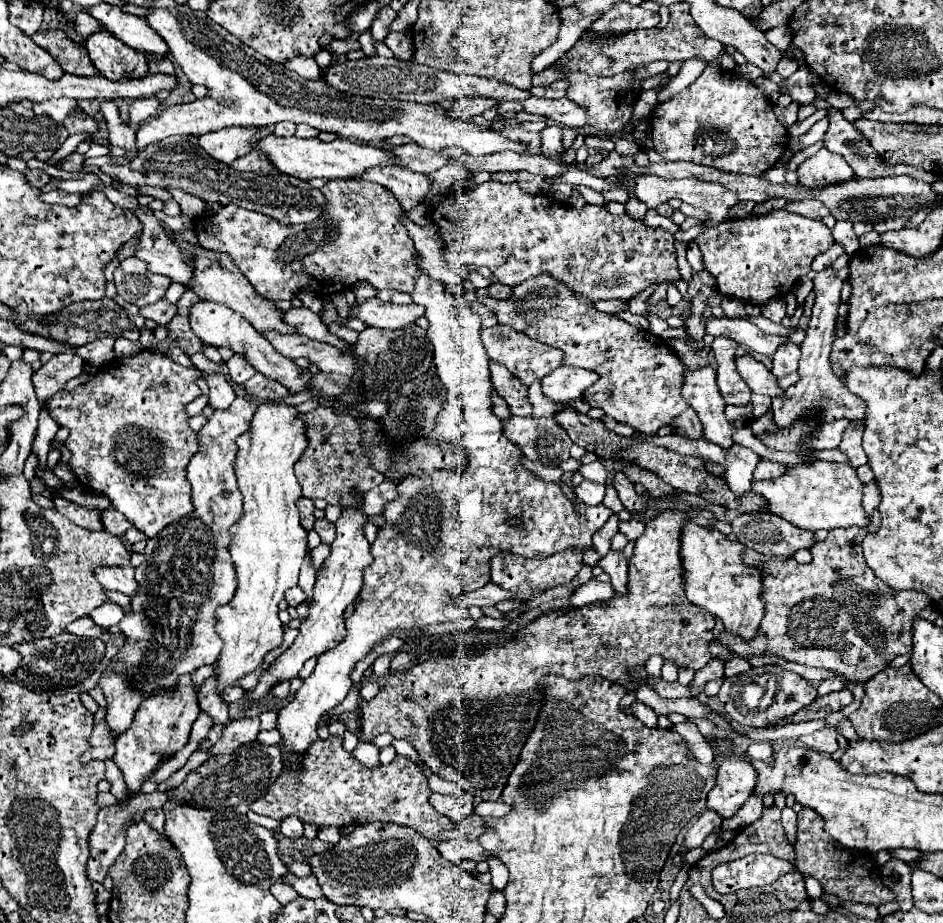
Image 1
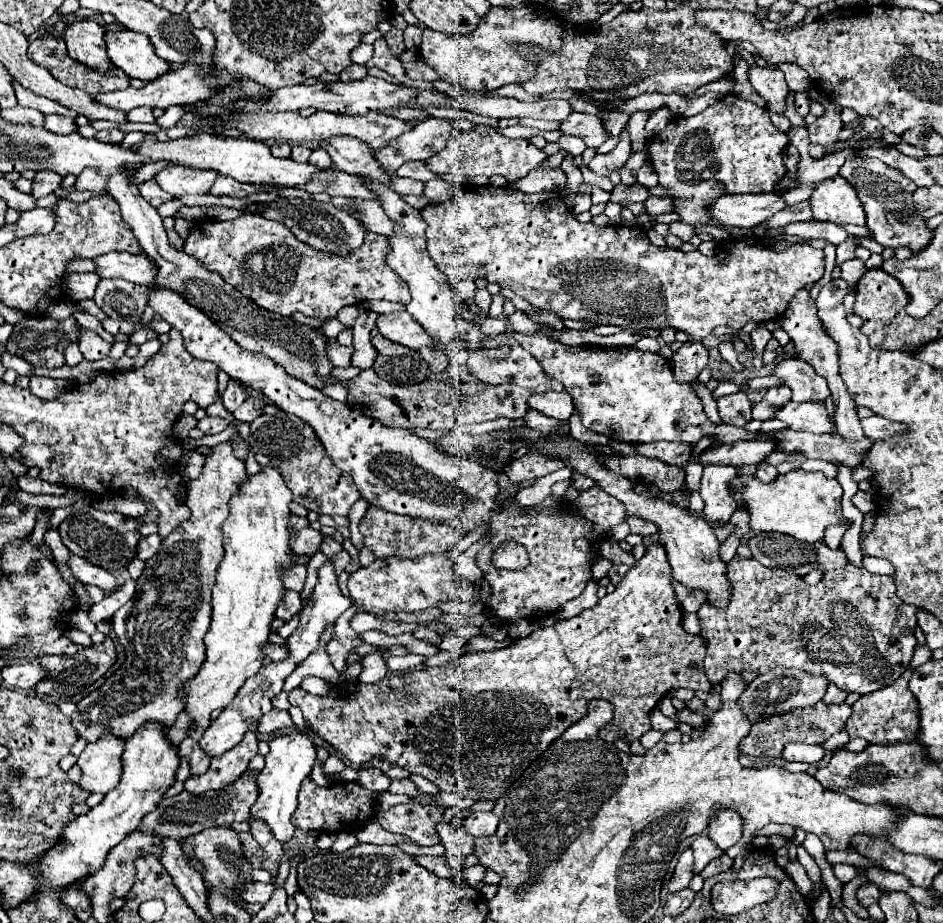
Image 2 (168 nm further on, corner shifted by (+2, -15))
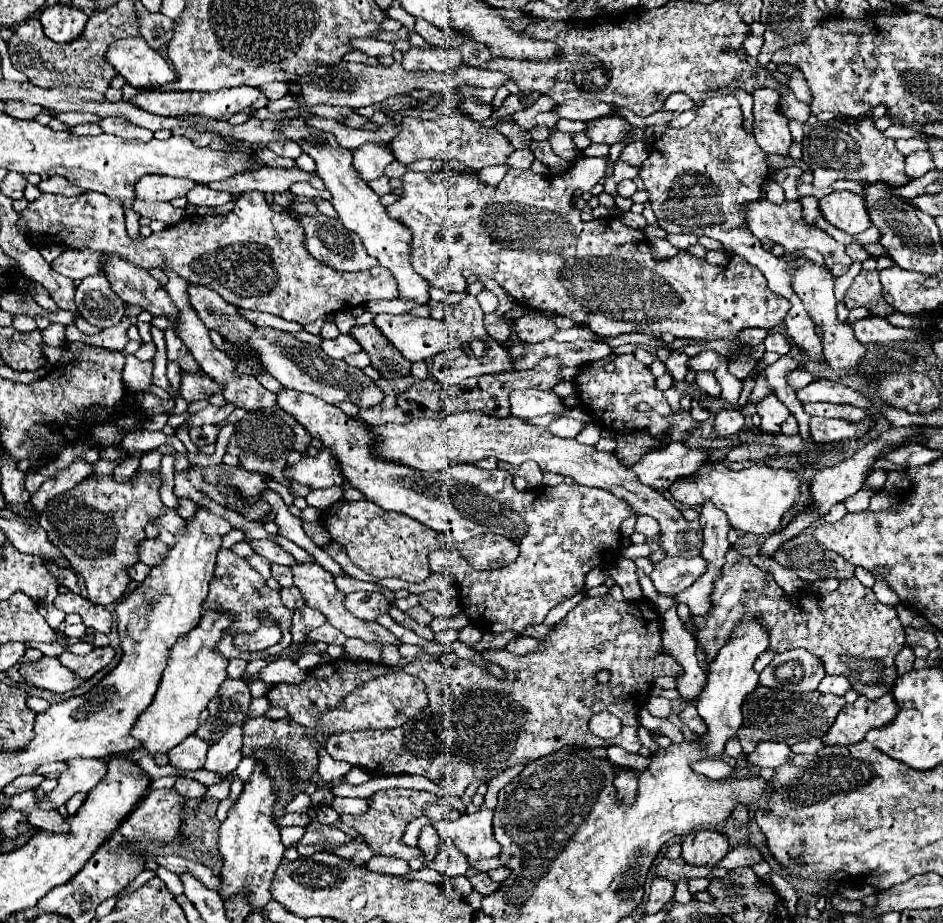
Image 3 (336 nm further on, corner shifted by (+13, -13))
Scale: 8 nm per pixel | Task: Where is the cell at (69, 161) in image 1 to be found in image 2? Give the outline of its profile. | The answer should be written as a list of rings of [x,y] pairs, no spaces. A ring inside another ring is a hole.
[[[39,171],[33,179],[33,189],[31,189],[31,195],[35,199],[41,199],[45,195],[51,195],[55,189],[59,189],[63,183],[63,177],[61,175],[53,175],[51,171]]]

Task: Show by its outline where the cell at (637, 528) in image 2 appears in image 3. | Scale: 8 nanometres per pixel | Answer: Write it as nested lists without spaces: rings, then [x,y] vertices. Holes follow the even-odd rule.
[[[640,515],[638,521],[636,521],[636,531],[638,533],[644,533],[646,537],[654,537],[654,535],[660,535],[660,525],[652,517]]]

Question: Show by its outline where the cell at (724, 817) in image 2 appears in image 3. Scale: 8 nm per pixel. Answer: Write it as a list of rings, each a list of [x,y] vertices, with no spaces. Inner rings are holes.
[[[692,831],[682,841],[682,859],[698,867],[716,867],[728,851],[728,839],[716,831]]]

